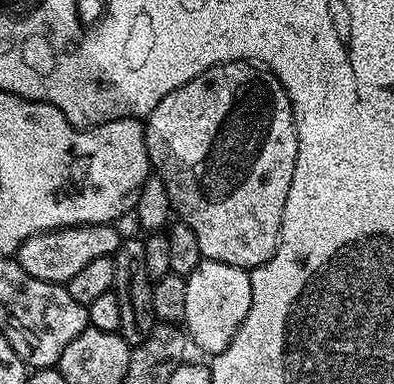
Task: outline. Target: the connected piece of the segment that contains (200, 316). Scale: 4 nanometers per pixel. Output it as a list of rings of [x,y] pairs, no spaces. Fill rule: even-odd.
[[[207,260],[200,261],[198,268],[186,276],[186,312],[182,326],[193,347],[208,356],[218,355],[228,347],[242,320],[246,320],[246,312],[250,312],[251,279],[245,267]]]

